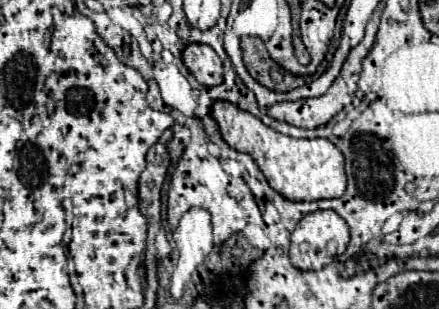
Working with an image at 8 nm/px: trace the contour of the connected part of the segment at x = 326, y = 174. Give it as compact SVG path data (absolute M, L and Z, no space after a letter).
M214 104L212 116L220 126L222 138L236 150L248 152L268 184L286 200L302 202L302 200L322 200L322 198L340 198L346 190L346 174L344 174L344 156L342 152L326 138L290 138L284 136L266 124L260 118L252 116L236 108L234 104Z

